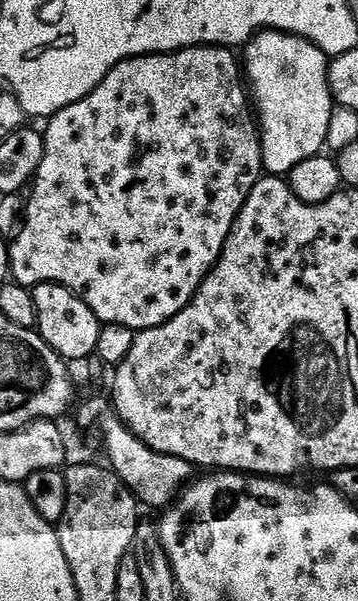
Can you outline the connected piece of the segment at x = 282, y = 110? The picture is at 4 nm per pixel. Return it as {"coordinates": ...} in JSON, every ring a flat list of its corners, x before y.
{"coordinates":[[263,30,252,36,245,51,245,76,257,109,263,166,270,175,283,178,290,174,293,166,305,162,305,158,324,151,323,143,331,132,333,109,329,57,302,36,274,30]]}

